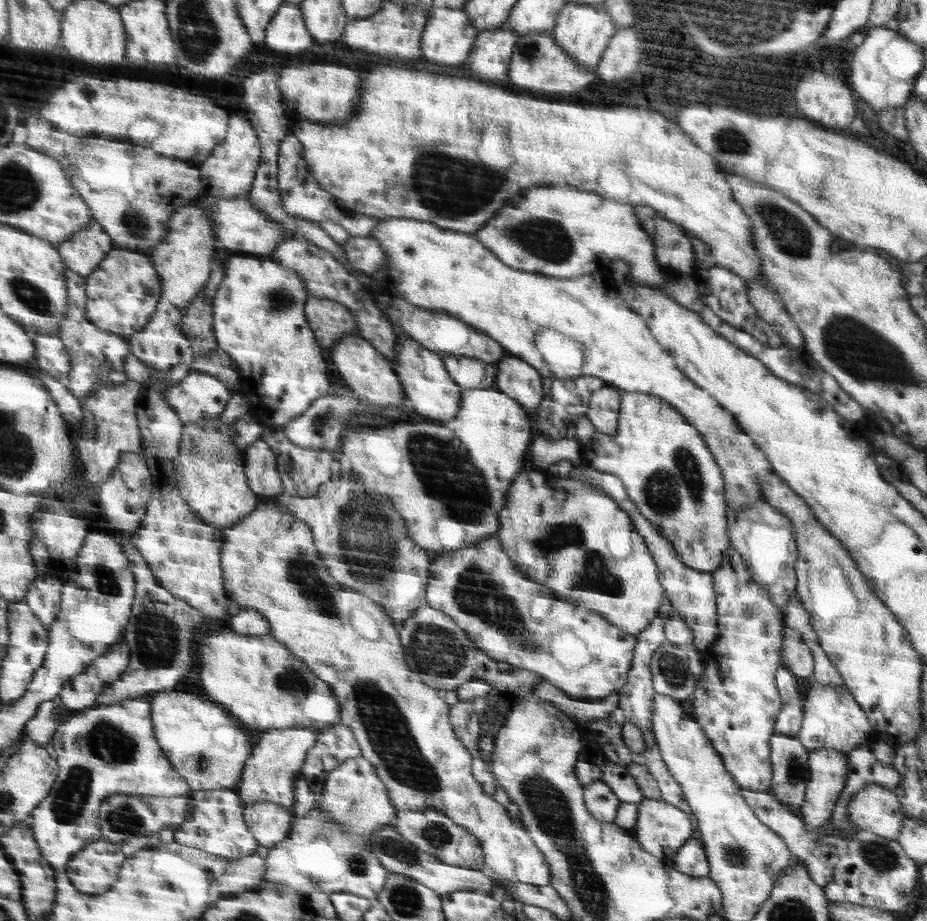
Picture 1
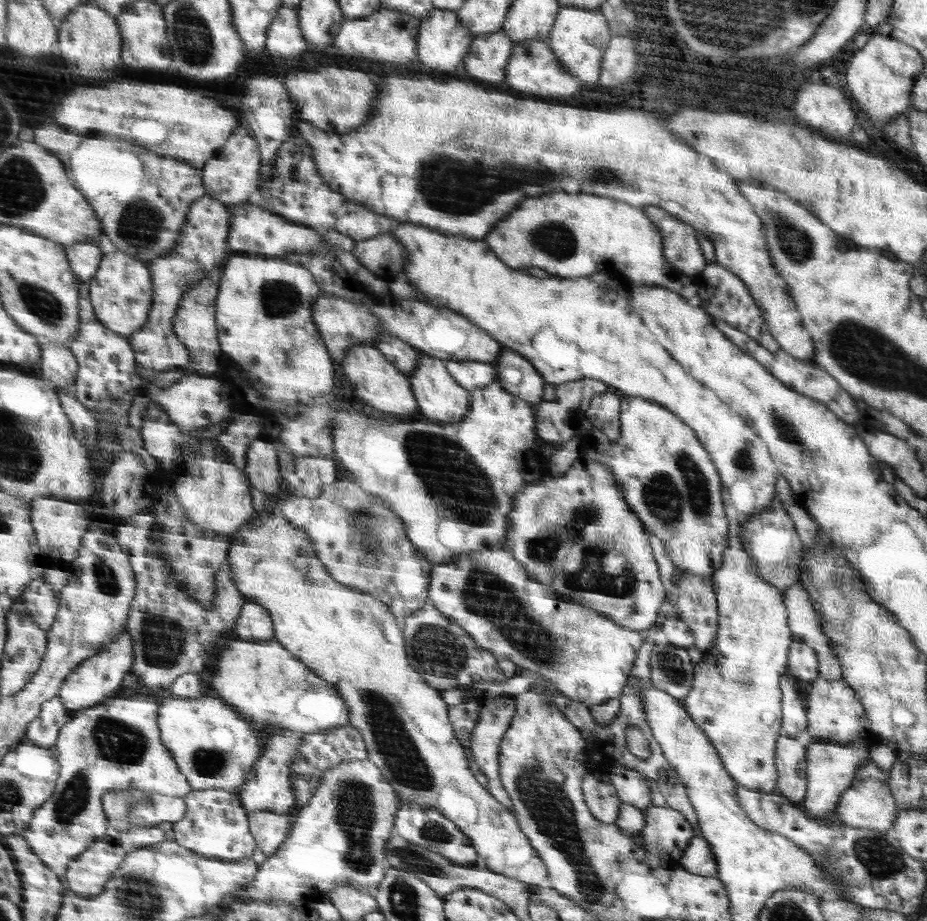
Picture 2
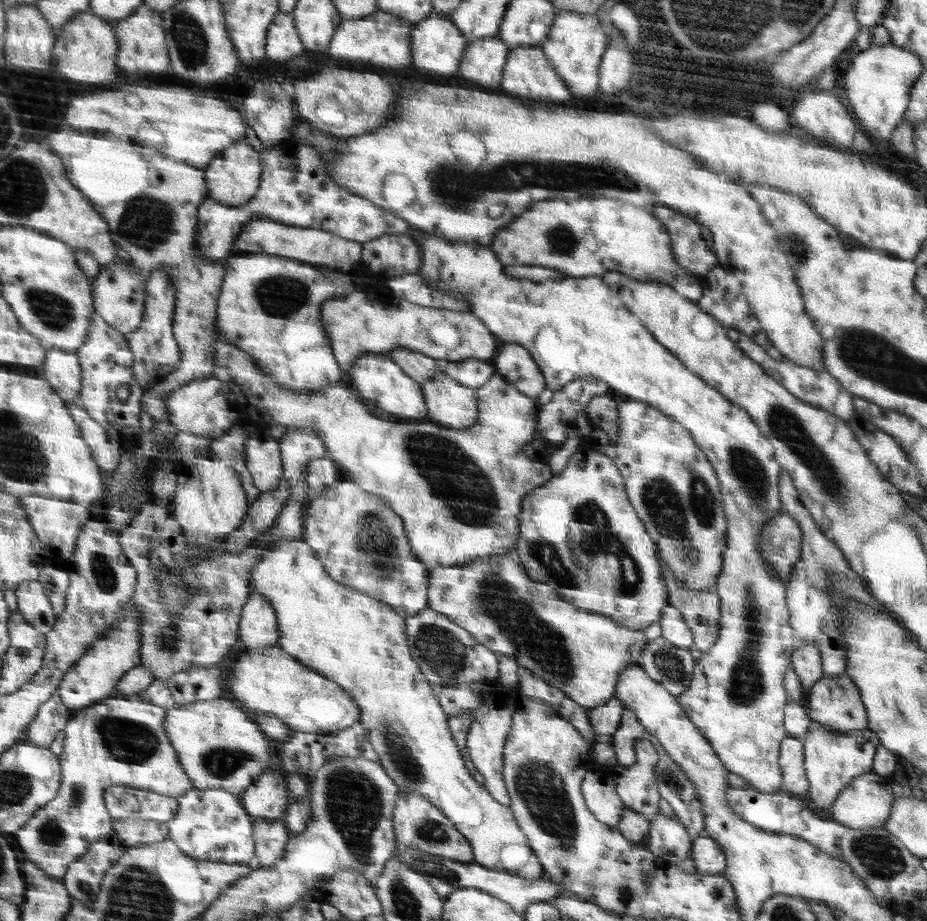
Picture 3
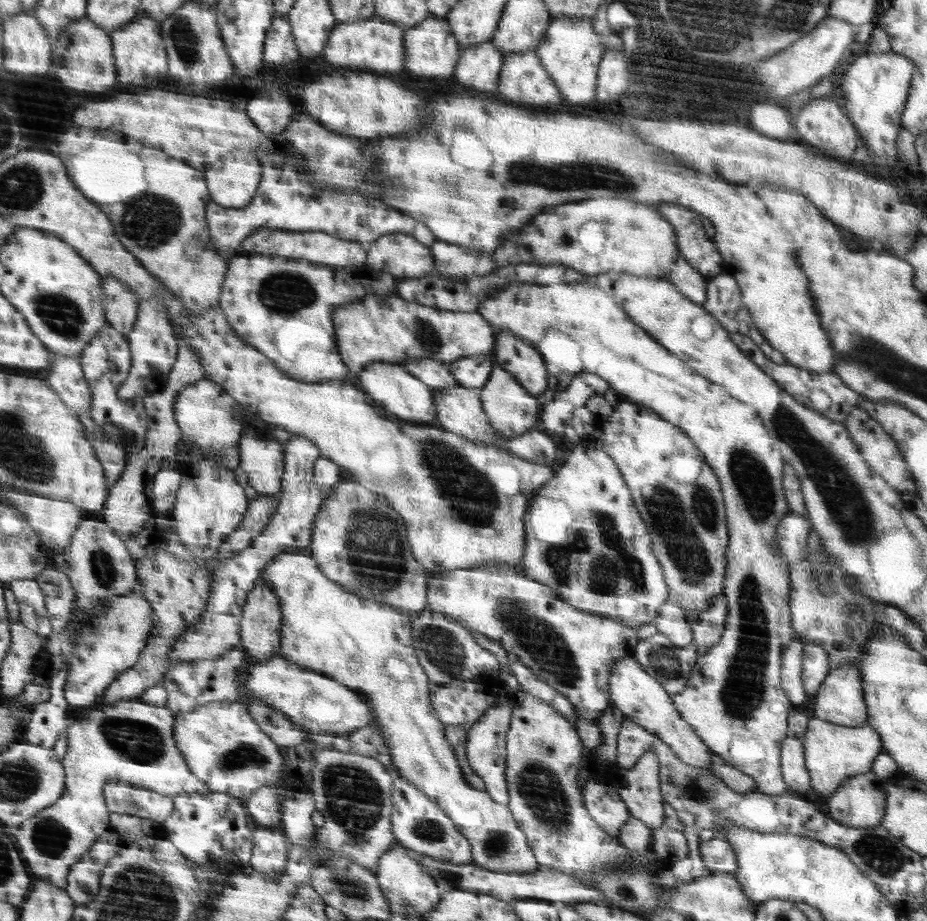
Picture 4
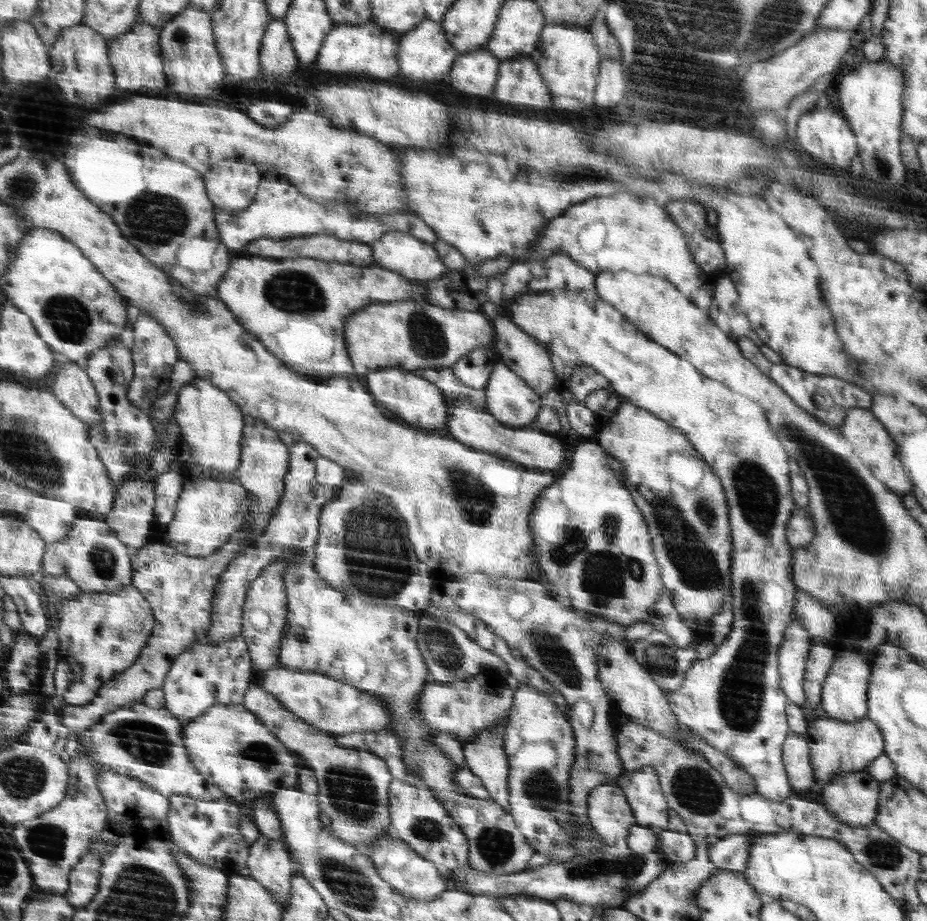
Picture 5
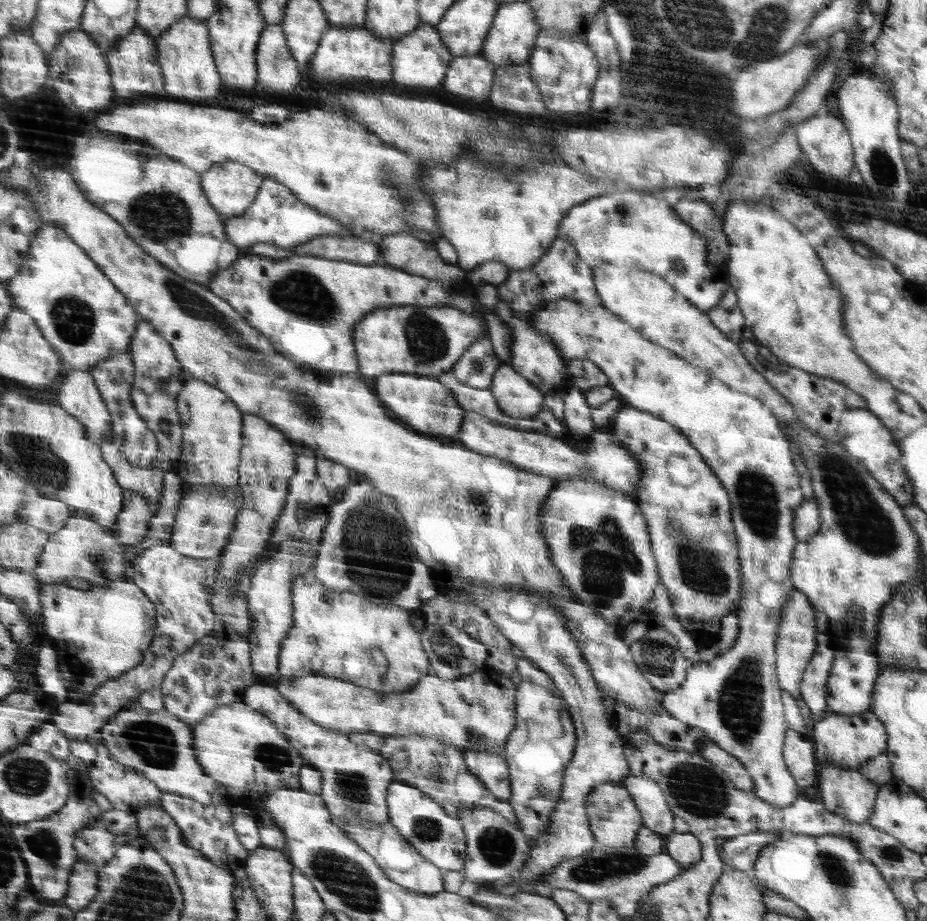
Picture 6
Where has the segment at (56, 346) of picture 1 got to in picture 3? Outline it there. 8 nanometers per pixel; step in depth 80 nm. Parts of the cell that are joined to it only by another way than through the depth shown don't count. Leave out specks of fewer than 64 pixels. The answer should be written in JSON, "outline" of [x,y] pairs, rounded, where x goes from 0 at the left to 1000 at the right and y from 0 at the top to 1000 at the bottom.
{"outline":[[[53,380],[50,397],[50,413],[57,415],[63,420],[63,426],[68,433],[86,435],[87,423],[91,421],[90,397],[86,385],[80,381]]]}

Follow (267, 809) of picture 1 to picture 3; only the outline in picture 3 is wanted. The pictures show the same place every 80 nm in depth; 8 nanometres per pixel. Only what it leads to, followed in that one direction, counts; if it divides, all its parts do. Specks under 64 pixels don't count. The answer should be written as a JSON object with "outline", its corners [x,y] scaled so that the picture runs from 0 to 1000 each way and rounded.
{"outline":[[[272,889],[273,910],[276,912],[276,928],[283,941],[294,939],[307,929],[311,901],[303,889]]]}

